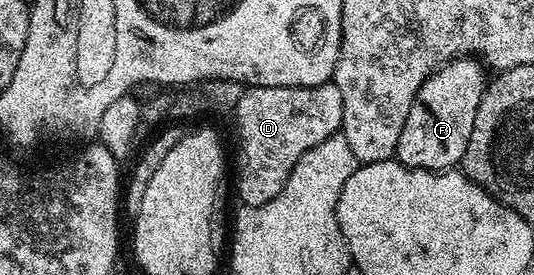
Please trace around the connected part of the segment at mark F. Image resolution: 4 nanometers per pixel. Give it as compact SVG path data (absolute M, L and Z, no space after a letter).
M461 56L430 75L410 108L410 116L406 116L406 124L402 124L395 161L410 170L439 172L459 167L464 160L466 144L470 144L474 116L486 89L484 74L485 67L475 57Z

